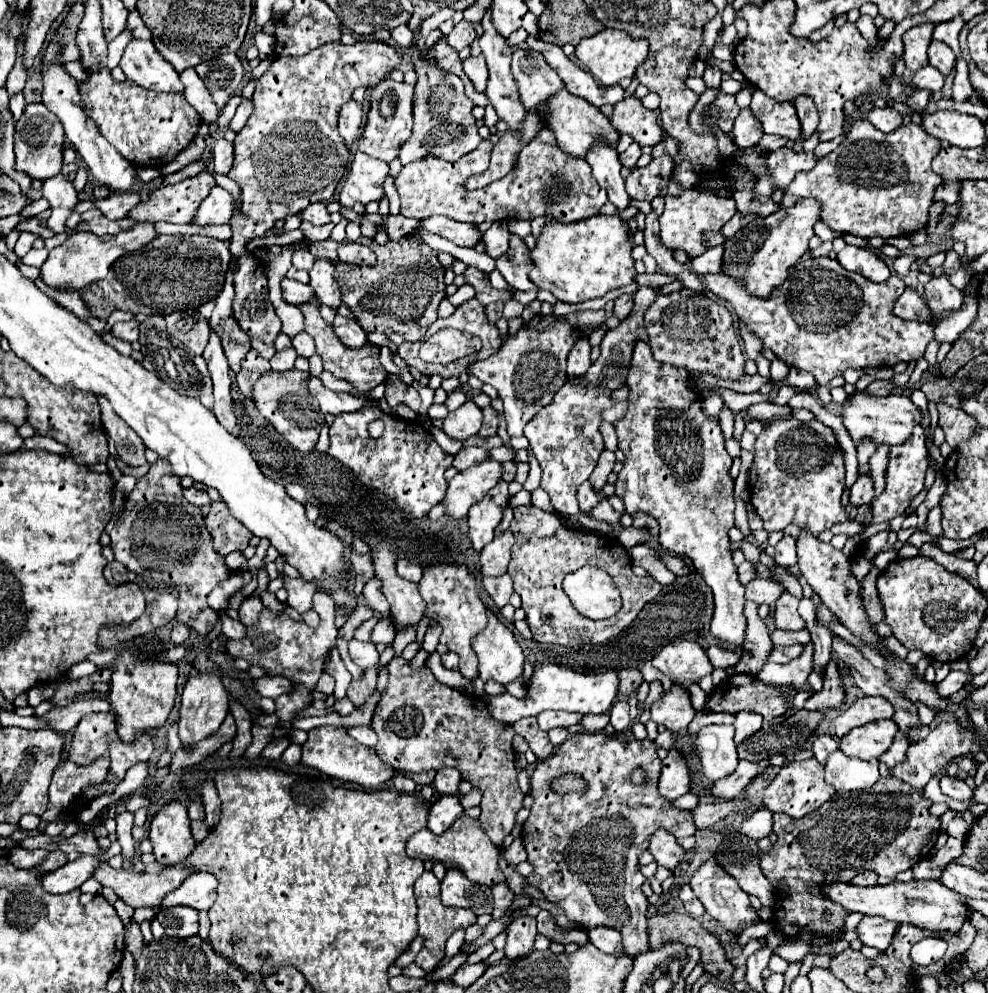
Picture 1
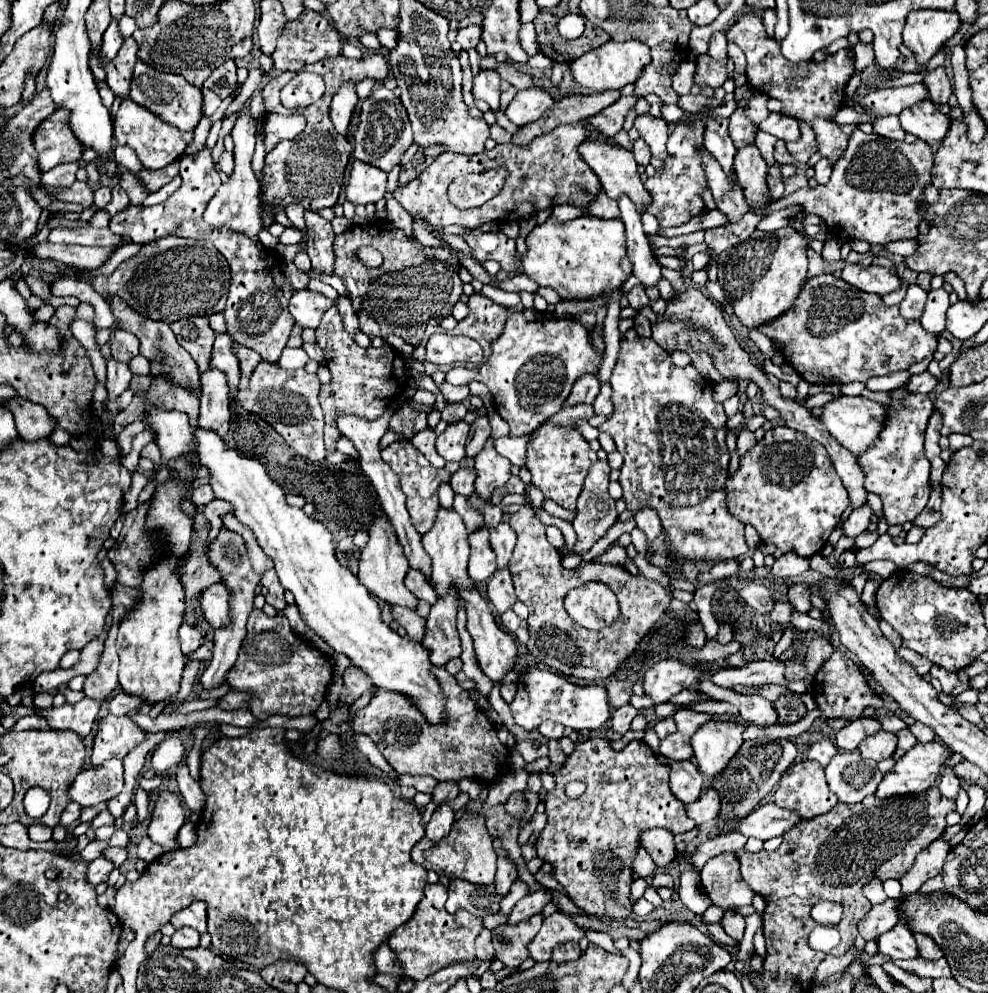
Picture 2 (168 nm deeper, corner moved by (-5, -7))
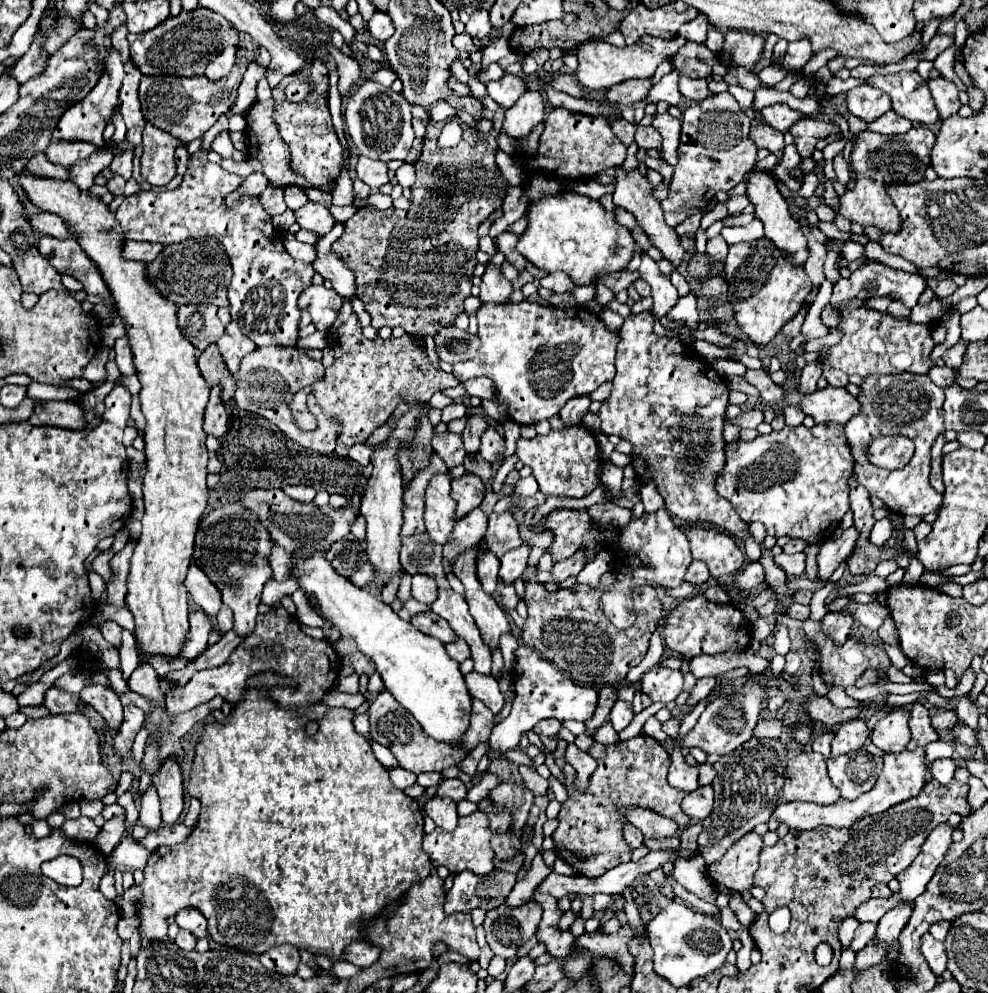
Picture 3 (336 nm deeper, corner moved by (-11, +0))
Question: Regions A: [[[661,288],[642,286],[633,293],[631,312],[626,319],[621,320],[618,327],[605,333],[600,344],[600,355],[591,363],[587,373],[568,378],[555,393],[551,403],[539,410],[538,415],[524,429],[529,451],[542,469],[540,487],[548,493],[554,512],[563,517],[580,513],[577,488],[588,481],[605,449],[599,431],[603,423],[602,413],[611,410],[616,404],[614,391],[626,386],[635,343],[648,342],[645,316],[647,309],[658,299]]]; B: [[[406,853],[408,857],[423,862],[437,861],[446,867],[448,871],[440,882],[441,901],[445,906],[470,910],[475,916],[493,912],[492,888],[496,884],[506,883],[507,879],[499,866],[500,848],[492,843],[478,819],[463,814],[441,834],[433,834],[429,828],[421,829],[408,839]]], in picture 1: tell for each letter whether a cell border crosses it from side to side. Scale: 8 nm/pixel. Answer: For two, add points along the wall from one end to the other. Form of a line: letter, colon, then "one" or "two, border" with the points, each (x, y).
A: one
B: two, border (447, 869), (457, 867), (472, 881), (485, 884), (491, 888)

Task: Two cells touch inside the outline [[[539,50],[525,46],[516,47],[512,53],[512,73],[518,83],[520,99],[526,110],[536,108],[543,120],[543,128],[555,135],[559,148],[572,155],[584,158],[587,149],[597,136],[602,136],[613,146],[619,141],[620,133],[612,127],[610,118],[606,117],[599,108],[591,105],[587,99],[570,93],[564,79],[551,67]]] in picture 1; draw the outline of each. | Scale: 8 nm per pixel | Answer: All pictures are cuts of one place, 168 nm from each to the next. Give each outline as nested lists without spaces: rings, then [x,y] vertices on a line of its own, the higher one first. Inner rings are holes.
[[[516,47],[512,53],[512,73],[518,83],[526,110],[538,108],[565,86],[564,79],[551,67],[539,50]]]
[[[562,87],[555,95],[544,100],[538,105],[537,110],[542,116],[543,128],[552,132],[559,148],[572,157],[584,158],[587,149],[593,144],[597,136],[602,136],[613,146],[616,146],[620,139],[620,133],[612,127],[610,118],[606,117],[599,108],[591,105],[587,99],[570,93],[566,87]]]

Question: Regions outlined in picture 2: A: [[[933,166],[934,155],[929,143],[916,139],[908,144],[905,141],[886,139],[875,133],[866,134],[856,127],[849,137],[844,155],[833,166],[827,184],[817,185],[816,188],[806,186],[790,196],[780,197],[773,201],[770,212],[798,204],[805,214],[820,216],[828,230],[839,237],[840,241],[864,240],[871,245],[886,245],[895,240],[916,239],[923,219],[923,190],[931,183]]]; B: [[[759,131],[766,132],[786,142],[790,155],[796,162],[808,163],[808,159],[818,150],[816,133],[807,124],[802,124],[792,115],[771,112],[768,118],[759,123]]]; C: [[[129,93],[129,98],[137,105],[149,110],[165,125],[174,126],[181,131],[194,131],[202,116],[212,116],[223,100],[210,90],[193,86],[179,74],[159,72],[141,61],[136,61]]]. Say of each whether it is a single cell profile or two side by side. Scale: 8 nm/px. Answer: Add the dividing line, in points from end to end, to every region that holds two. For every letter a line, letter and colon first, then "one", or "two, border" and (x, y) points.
A: one
B: two, border (800, 122), (798, 125), (799, 137), (786, 142)
C: two, border (201, 87), (202, 108), (205, 115)

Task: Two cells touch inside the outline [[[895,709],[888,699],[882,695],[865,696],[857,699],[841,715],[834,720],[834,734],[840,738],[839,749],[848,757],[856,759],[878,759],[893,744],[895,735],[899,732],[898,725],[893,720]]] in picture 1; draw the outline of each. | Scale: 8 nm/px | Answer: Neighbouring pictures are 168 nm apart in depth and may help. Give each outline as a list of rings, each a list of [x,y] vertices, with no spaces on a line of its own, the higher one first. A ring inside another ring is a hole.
[[[882,695],[865,696],[857,699],[841,715],[834,720],[834,734],[843,737],[848,731],[865,726],[870,721],[892,719],[895,714],[893,705]]]
[[[893,718],[870,721],[865,726],[855,727],[840,737],[838,748],[848,757],[878,759],[891,747],[897,732],[898,725]]]

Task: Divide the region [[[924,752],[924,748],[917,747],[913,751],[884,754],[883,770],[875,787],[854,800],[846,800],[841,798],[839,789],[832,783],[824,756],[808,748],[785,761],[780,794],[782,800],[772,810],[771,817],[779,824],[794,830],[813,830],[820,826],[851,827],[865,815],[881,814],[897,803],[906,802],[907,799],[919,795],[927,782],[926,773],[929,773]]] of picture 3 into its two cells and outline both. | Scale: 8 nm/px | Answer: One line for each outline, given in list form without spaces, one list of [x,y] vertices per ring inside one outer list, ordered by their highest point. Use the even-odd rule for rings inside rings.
[[[917,747],[913,751],[905,750],[900,753],[886,753],[883,756],[883,770],[880,773],[875,787],[866,791],[854,800],[840,798],[836,803],[828,806],[805,801],[785,802],[780,800],[778,806],[772,810],[771,817],[779,824],[786,825],[794,830],[813,830],[820,826],[827,827],[851,827],[853,823],[865,815],[881,814],[897,803],[906,802],[907,799],[919,795],[921,789],[926,785],[926,773],[929,773],[926,763],[925,749]]]
[[[808,748],[787,759],[783,771],[782,801],[805,801],[828,806],[841,798],[832,783],[824,756]]]

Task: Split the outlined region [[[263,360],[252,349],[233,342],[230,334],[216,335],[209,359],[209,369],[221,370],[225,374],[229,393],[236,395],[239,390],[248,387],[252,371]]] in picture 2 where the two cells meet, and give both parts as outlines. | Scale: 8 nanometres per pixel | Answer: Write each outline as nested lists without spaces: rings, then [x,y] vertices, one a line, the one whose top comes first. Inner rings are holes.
[[[230,334],[216,335],[209,359],[209,369],[221,370],[221,373],[224,373],[227,378],[229,393],[236,395],[239,391],[240,367],[233,353],[232,344]]]
[[[233,342],[232,350],[236,355],[237,361],[239,361],[239,390],[245,390],[245,387],[248,387],[252,371],[254,370],[254,368],[256,368],[256,365],[259,365],[260,361],[263,359],[262,357],[260,357],[260,354],[257,354],[257,352],[254,352],[254,350],[245,348],[237,342]]]

